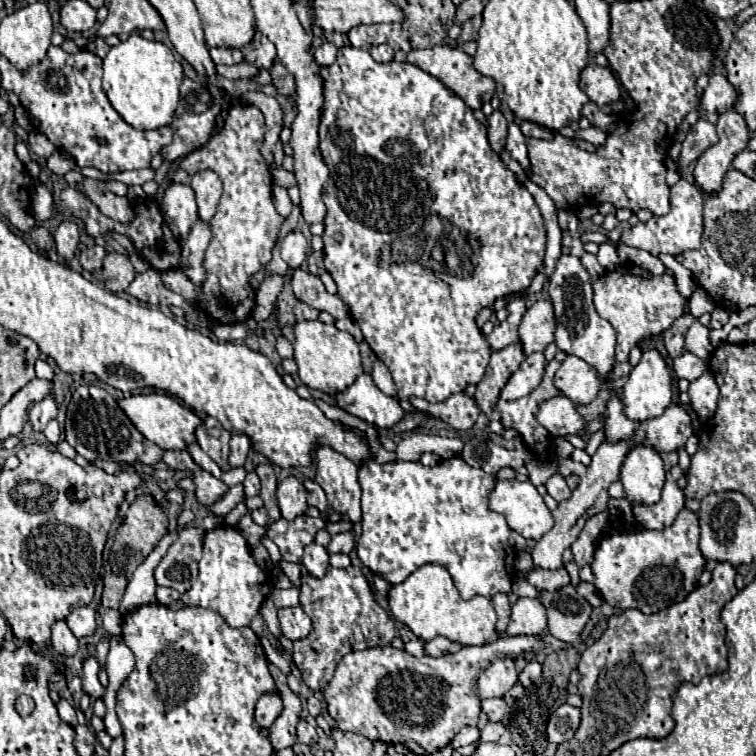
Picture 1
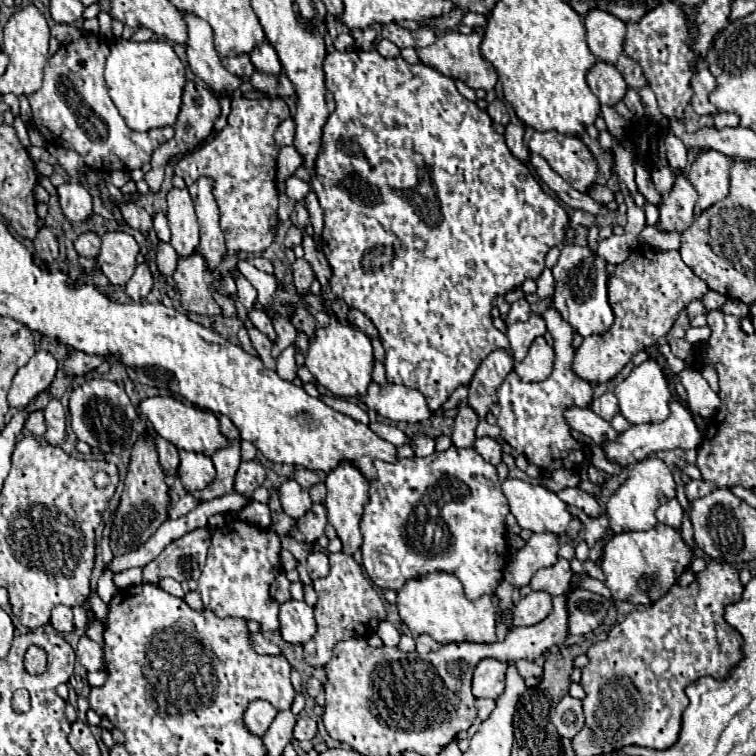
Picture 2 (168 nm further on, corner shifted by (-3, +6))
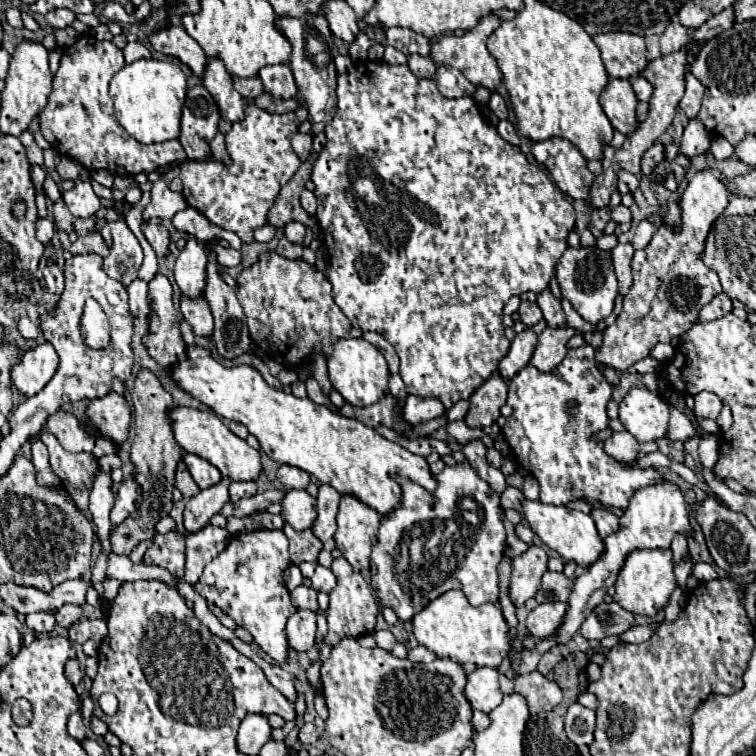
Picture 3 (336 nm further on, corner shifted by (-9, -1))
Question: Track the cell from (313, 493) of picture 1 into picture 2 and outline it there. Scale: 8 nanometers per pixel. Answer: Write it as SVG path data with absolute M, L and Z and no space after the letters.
M305 468L295 470L295 472L293 472L293 478L295 478L303 488L311 488L313 484L317 484L317 482L319 482L317 474L315 474L313 470L305 470Z

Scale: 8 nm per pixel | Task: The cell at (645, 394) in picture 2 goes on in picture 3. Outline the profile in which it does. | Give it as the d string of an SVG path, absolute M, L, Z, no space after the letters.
M631 387L619 403L619 419L625 429L641 443L657 441L667 433L669 403L663 401L659 391Z

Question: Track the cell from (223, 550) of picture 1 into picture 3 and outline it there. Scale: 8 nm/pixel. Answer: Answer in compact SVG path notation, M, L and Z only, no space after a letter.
M249 531L239 533L203 571L201 595L229 615L239 627L245 627L255 643L275 661L287 659L285 623L297 611L291 605L289 591L283 583L283 571L291 565L287 551L287 537L283 531Z

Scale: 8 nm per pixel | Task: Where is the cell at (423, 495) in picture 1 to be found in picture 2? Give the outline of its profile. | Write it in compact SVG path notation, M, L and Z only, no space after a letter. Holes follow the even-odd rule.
M451 446L427 458L401 458L395 464L377 460L375 468L377 480L369 484L369 504L361 520L363 568L373 584L399 592L411 578L429 572L447 572L461 580L469 600L477 600L483 594L491 596L503 578L507 562L505 516L509 514L495 466L485 462L473 448ZM381 556L391 556L395 562L381 562Z

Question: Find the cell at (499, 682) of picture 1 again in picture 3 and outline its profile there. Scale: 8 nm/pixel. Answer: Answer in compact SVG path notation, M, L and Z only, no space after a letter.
M493 667L475 669L465 685L465 697L469 697L473 709L491 713L503 699L503 691L499 687L499 671Z

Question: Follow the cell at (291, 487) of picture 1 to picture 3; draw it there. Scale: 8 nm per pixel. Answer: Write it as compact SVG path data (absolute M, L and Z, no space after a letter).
M287 491L281 505L281 515L295 531L309 529L317 517L317 499L311 497L307 491Z

